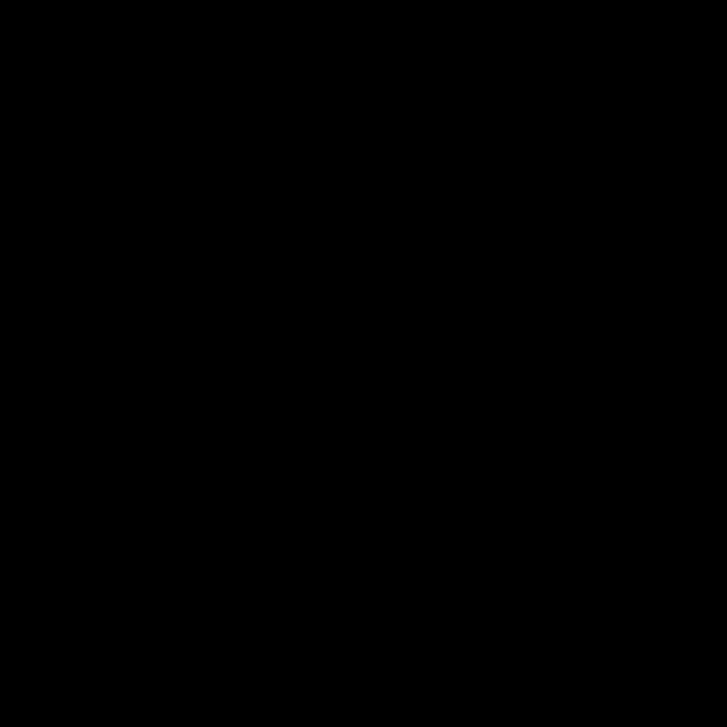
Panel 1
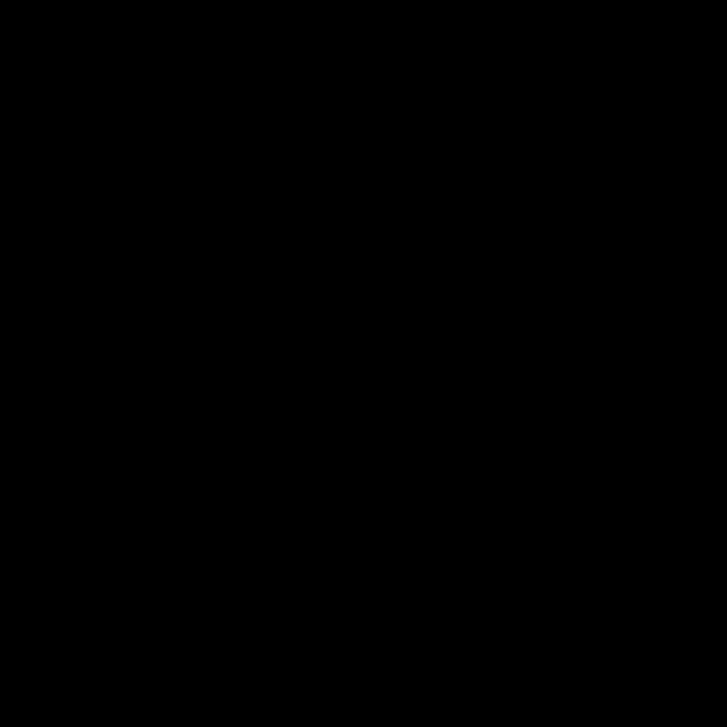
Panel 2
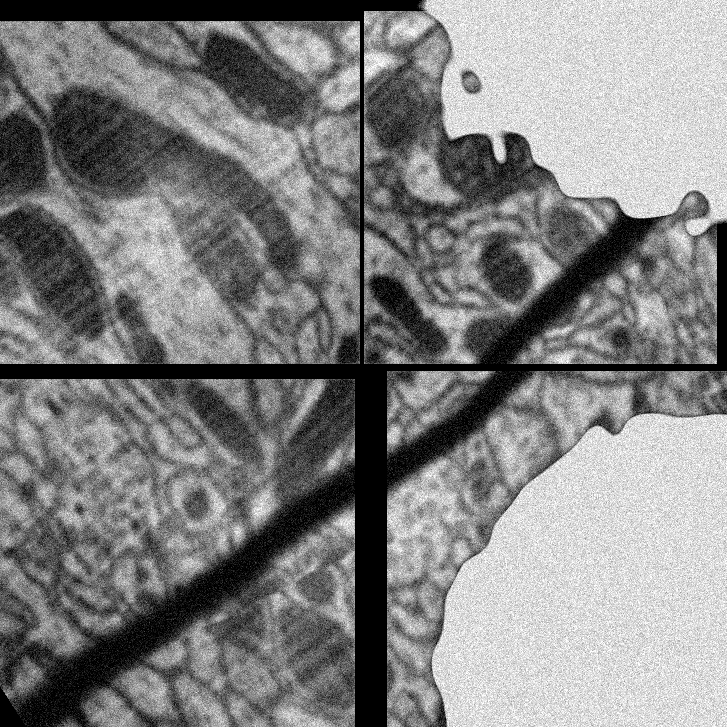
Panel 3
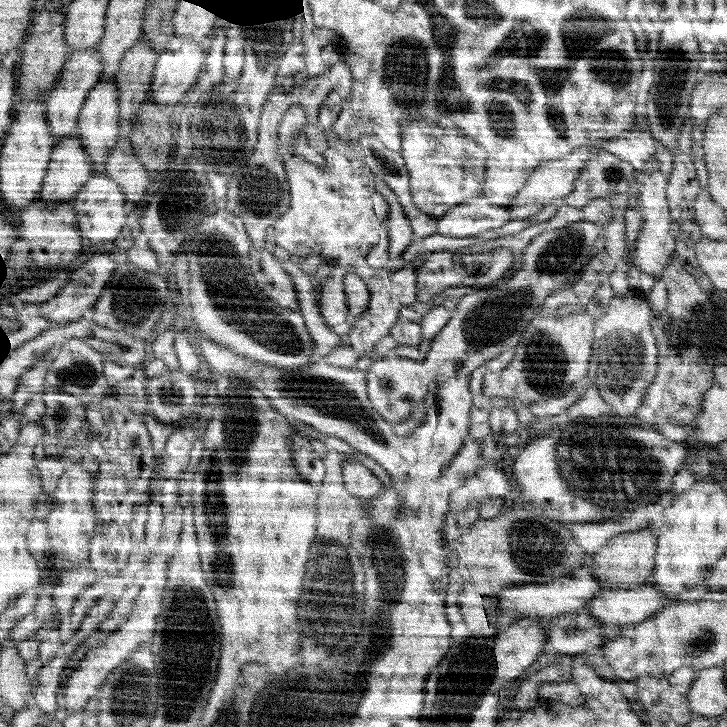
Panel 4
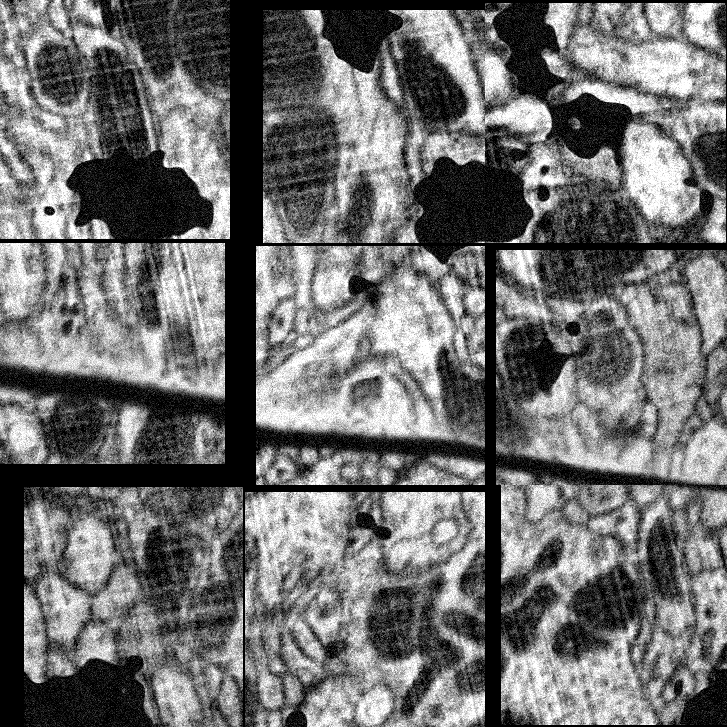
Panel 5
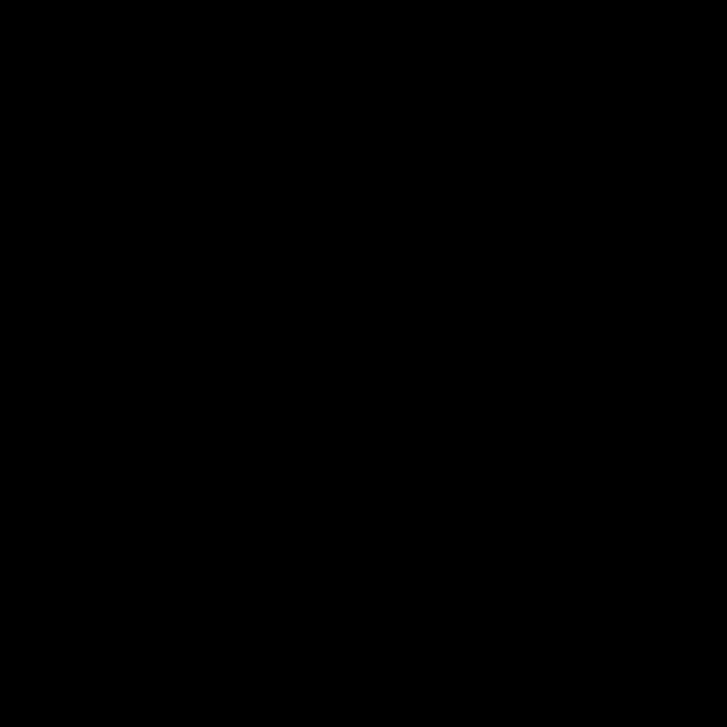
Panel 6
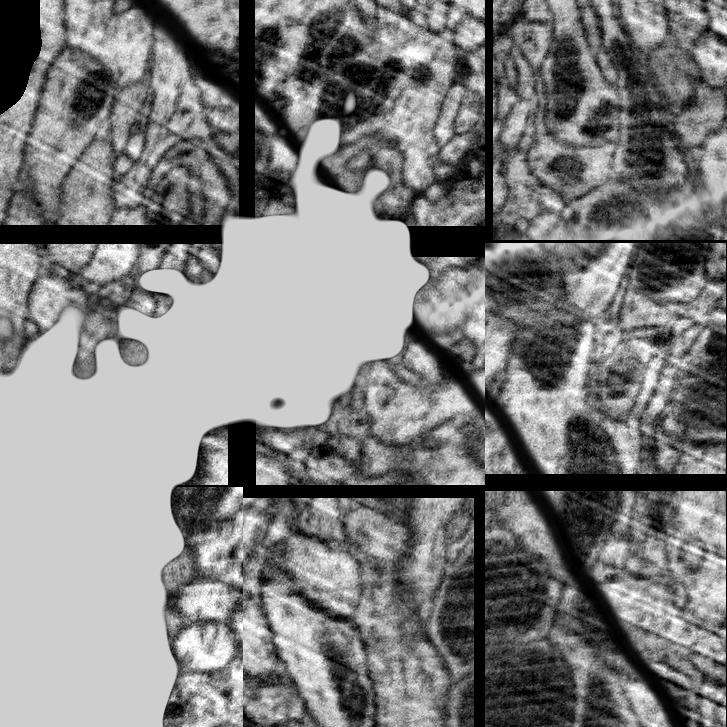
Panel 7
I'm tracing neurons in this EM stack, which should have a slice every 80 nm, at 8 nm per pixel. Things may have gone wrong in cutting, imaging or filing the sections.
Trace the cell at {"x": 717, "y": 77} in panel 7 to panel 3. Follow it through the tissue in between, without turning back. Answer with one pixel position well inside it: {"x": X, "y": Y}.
{"x": 205, "y": 711}

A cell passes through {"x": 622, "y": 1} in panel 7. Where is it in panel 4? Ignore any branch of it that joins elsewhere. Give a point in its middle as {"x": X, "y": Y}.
{"x": 178, "y": 69}

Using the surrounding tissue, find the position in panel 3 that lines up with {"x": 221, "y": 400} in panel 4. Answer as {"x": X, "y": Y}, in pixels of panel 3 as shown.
{"x": 241, "y": 476}

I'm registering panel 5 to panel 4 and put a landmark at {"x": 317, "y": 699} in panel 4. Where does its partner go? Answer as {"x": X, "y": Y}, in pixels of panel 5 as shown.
{"x": 279, "y": 77}

